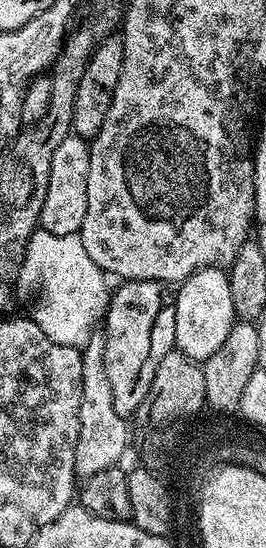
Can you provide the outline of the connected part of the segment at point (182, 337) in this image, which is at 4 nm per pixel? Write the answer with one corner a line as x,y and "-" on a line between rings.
206,267
178,284
175,296
175,347
185,357
202,361
213,357
229,329
237,321
233,309
233,297
229,297
227,271
222,267

